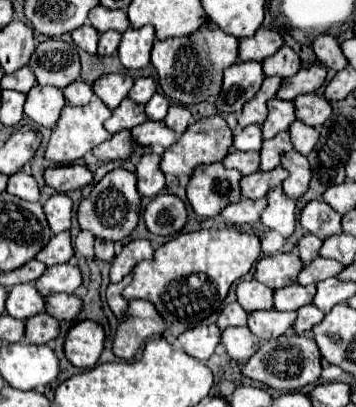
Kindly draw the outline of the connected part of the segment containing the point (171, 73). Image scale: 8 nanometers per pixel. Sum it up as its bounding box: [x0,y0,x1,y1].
[151,21,237,105]

